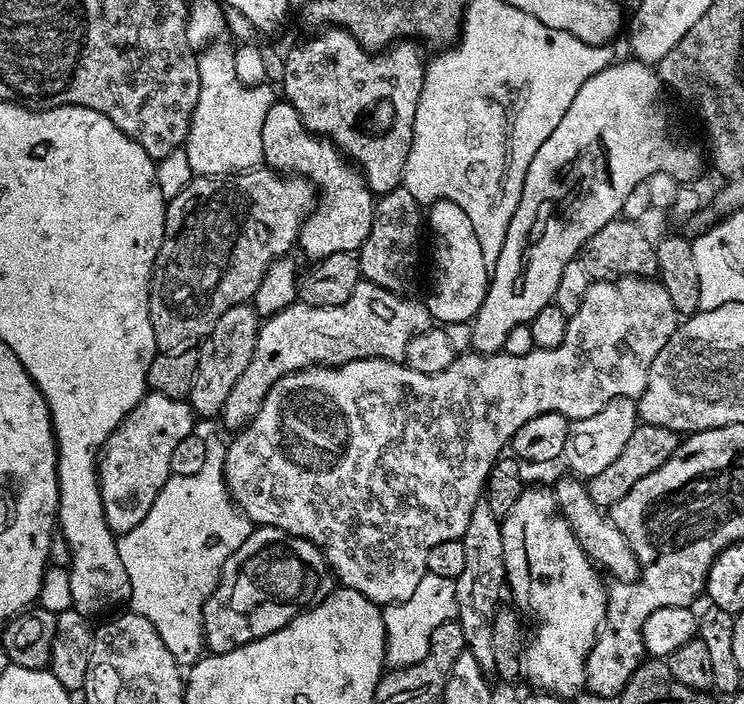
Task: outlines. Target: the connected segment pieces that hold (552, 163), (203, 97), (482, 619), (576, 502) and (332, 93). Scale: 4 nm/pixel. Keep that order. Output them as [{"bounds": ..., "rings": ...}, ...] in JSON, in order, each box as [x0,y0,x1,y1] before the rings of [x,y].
[{"bounds":[470,58,706,354],"rings":[[[627,58],[621,64],[612,64],[609,68],[600,68],[593,76],[588,76],[579,81],[576,93],[574,94],[574,102],[570,102],[570,110],[566,110],[566,114],[562,114],[562,122],[558,122],[558,126],[554,126],[550,138],[546,138],[546,142],[542,142],[542,146],[538,146],[538,154],[534,154],[534,158],[530,158],[530,170],[526,170],[526,178],[522,182],[522,198],[518,198],[518,206],[514,210],[514,218],[510,218],[510,226],[506,230],[506,238],[502,242],[502,250],[498,254],[496,263],[491,265],[490,279],[488,289],[486,290],[485,300],[481,304],[481,308],[477,310],[476,316],[470,321],[472,328],[472,344],[471,351],[481,354],[491,354],[501,351],[506,342],[507,335],[510,334],[515,327],[522,325],[531,325],[532,319],[538,314],[538,310],[542,310],[546,305],[553,303],[558,290],[558,281],[562,278],[562,270],[566,270],[566,266],[571,260],[577,259],[580,249],[584,247],[586,241],[594,238],[594,234],[598,234],[598,230],[602,230],[602,226],[606,226],[606,222],[617,219],[622,213],[622,202],[626,202],[626,197],[630,194],[630,190],[634,190],[634,186],[645,183],[651,176],[659,172],[665,172],[673,176],[677,182],[695,182],[703,170],[704,164],[706,168],[706,156],[696,144],[683,144],[680,140],[672,137],[672,132],[668,129],[668,112],[664,109],[665,89],[660,83],[660,73],[653,65],[643,64],[635,58]]]},{"bounds":[184,42,276,177],"rings":[[[214,42],[203,49],[197,57],[199,62],[198,103],[191,116],[190,130],[184,143],[187,162],[195,177],[239,175],[263,163],[262,125],[269,107],[276,101],[276,94],[273,94],[266,84],[242,84],[234,68],[233,54],[234,50],[224,45],[224,42]]]},{"bounds":[455,502,508,674],"rings":[[[486,502],[476,504],[470,523],[461,536],[465,551],[465,568],[455,580],[456,621],[462,626],[465,649],[473,654],[485,674],[495,671],[492,642],[493,618],[498,611],[497,602],[503,584],[508,578],[508,565],[504,560],[499,517]]]},{"bounds":[554,479,637,582],"rings":[[[568,479],[572,480],[560,480],[554,484],[554,491],[560,507],[560,515],[564,517],[564,521],[568,523],[570,530],[576,535],[576,541],[580,544],[581,550],[587,554],[593,564],[599,566],[605,573],[608,571],[613,576],[611,578],[613,581],[631,582],[637,579],[636,559],[626,538],[618,530],[618,526],[614,526],[611,518],[596,507],[590,498],[587,487],[579,479]]]},{"bounds":[283,27,426,194],"rings":[[[329,27],[327,30],[320,30],[312,34],[309,40],[304,40],[301,44],[294,45],[288,52],[288,61],[284,64],[283,99],[287,100],[290,106],[294,106],[294,110],[298,110],[298,118],[302,118],[302,122],[308,127],[309,132],[319,134],[321,137],[331,140],[340,149],[341,153],[355,165],[360,175],[363,176],[364,181],[367,182],[368,188],[374,194],[389,192],[390,190],[401,187],[404,182],[406,158],[410,154],[410,146],[414,138],[414,114],[418,110],[418,98],[422,94],[424,65],[426,63],[426,56],[423,56],[415,46],[417,47],[412,42],[396,42],[383,50],[372,51],[363,48],[345,28]]]}]

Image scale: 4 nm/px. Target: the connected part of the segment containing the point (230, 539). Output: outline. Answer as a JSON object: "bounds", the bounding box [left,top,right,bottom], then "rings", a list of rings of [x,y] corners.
{"bounds":[116,435,254,666],"rings":[[[209,435],[207,442],[206,462],[202,470],[189,476],[169,476],[158,498],[154,498],[154,506],[150,506],[146,518],[142,518],[134,530],[119,533],[116,541],[118,558],[122,558],[122,566],[126,566],[126,578],[130,578],[131,611],[146,618],[146,622],[158,630],[158,638],[166,642],[166,650],[170,650],[170,654],[174,654],[182,666],[195,664],[205,651],[204,607],[218,586],[226,558],[230,558],[230,554],[234,554],[234,550],[246,542],[254,527],[252,521],[232,501],[224,481],[225,441]]]}

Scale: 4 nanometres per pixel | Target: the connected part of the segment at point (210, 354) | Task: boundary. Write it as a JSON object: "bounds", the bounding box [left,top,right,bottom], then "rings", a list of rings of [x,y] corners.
{"bounds":[186,303,261,417],"rings":[[[251,303],[230,306],[230,310],[226,310],[218,322],[214,322],[214,330],[210,330],[205,340],[200,341],[194,386],[190,386],[190,394],[186,398],[197,417],[219,417],[223,413],[226,398],[230,398],[230,390],[234,390],[246,366],[250,366],[261,323],[261,317]]]}

